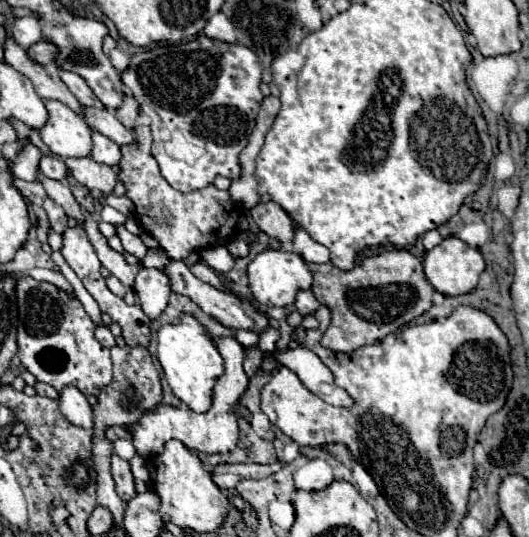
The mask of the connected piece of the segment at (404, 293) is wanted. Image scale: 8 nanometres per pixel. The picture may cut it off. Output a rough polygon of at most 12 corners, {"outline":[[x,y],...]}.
{"outline":[[407,250],[351,270],[309,264],[331,310],[321,346],[351,352],[431,306]]}

